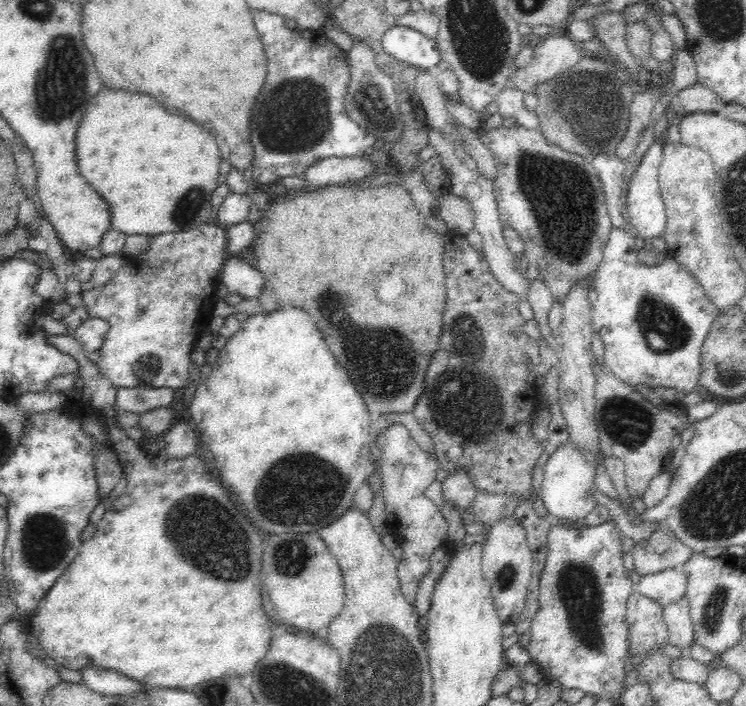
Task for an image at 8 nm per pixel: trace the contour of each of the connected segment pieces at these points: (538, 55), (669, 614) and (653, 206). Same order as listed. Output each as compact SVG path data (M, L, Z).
M562 30L542 40L532 51L532 60L528 68L518 68L518 72L509 77L520 90L528 92L530 88L542 81L554 78L564 70L588 57L589 54L574 40L571 40Z
M686 594L678 600L669 602L664 609L664 619L668 625L668 644L676 645L682 650L688 650L694 642L693 620L689 611L689 600Z
M657 140L645 151L633 174L626 182L624 192L624 209L628 223L636 229L638 236L643 239L656 239L666 228L666 209L663 203L659 183L659 166L662 160L663 141Z

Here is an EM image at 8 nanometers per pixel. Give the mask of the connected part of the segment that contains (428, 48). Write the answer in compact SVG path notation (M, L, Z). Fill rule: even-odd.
M393 25L383 34L381 41L383 51L392 59L407 63L413 69L436 70L436 64L441 60L437 50L437 40L422 37L420 33L407 26Z

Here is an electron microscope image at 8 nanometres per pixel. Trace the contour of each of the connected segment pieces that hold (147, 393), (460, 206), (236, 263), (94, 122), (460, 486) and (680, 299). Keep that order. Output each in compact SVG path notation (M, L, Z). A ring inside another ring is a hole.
M119 388L113 408L118 412L124 410L142 414L162 405L170 405L174 396L175 390L170 388Z
M454 194L439 197L439 218L442 218L450 232L456 235L467 236L475 230L475 216L470 202Z
M237 256L225 260L218 278L230 294L242 296L244 299L256 299L264 289L264 275Z
M102 90L100 96L96 96L86 114L84 120L78 126L76 132L76 154L75 161L78 172L85 178L85 181L98 192L110 206L110 228L124 235L145 235L147 237L156 236L156 234L164 234L165 232L176 232L176 230L189 230L190 228L210 222L215 218L215 210L212 206L212 191L218 186L216 180L219 175L219 164L221 160L221 152L216 146L216 138L210 134L210 130L202 128L198 122L180 116L180 114L170 114L166 112L154 98L150 96L142 96L142 94L128 94L128 92L114 92L114 90Z
M462 470L448 475L441 482L442 498L447 505L456 510L465 510L477 495L477 490Z
M613 227L612 230L610 230L608 242L606 242L606 246L604 246L603 258L593 278L594 295L591 304L591 327L593 332L598 334L603 342L603 364L614 373L616 378L630 386L645 384L651 387L675 388L678 392L685 392L686 395L696 393L696 386L700 384L701 378L701 354L703 344L719 312L716 307L708 301L708 298L704 295L704 291L702 291L700 285L697 284L696 279L694 279L686 269L680 267L674 259L669 256L661 258L658 260L657 267L654 268L638 263L637 251L638 248L635 246L635 238L624 231L623 228Z

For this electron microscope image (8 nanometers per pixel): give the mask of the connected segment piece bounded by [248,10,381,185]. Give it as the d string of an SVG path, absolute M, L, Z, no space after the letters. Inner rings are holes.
M252 10L254 26L266 54L266 82L252 104L254 114L248 118L250 146L253 150L251 167L255 185L275 184L278 178L298 176L303 170L328 157L362 157L381 145L376 134L350 120L344 102L350 84L350 65L347 52L332 43L318 29L290 29L286 18L266 10Z

